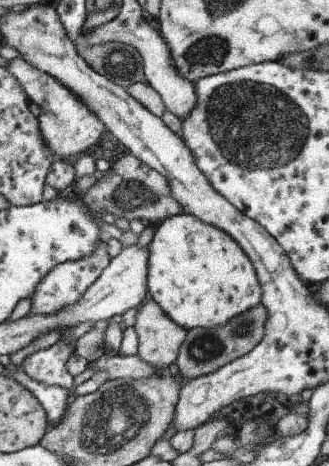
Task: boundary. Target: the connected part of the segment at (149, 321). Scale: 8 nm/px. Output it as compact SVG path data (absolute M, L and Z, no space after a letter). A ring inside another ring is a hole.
M154 299L145 301L137 309L137 318L134 327L138 335L137 354L140 355L146 363L154 365L158 371L166 369L168 372L168 366L177 360L180 345L182 345L184 341L186 331L180 327L178 323L174 323L174 321L158 307L158 303L156 303Z

